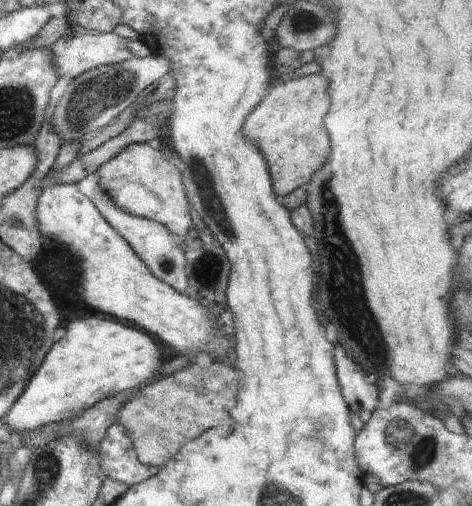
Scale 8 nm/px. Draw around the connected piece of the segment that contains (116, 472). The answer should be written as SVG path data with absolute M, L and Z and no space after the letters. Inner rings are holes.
M121 423L110 426L98 448L100 465L106 478L111 477L132 487L159 472L157 467L141 464L130 430Z

